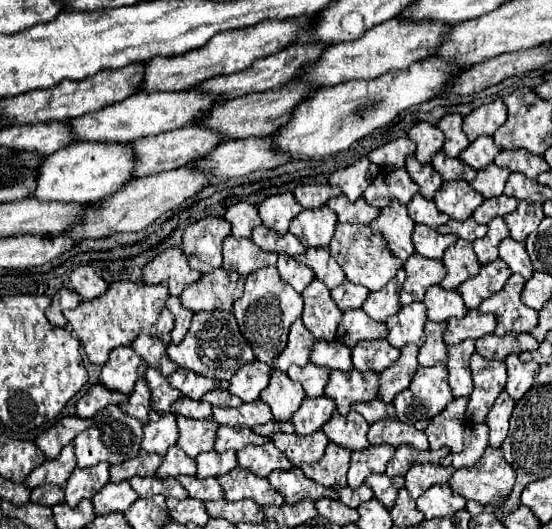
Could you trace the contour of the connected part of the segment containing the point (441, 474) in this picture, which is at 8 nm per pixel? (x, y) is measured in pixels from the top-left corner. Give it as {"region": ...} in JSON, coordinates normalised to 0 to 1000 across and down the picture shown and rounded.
{"region":[[[752,877],[734,896],[734,922],[741,926],[745,941],[755,945],[766,930],[774,930],[788,915],[806,915],[813,900],[821,900],[824,885],[803,885],[795,877]]]}

